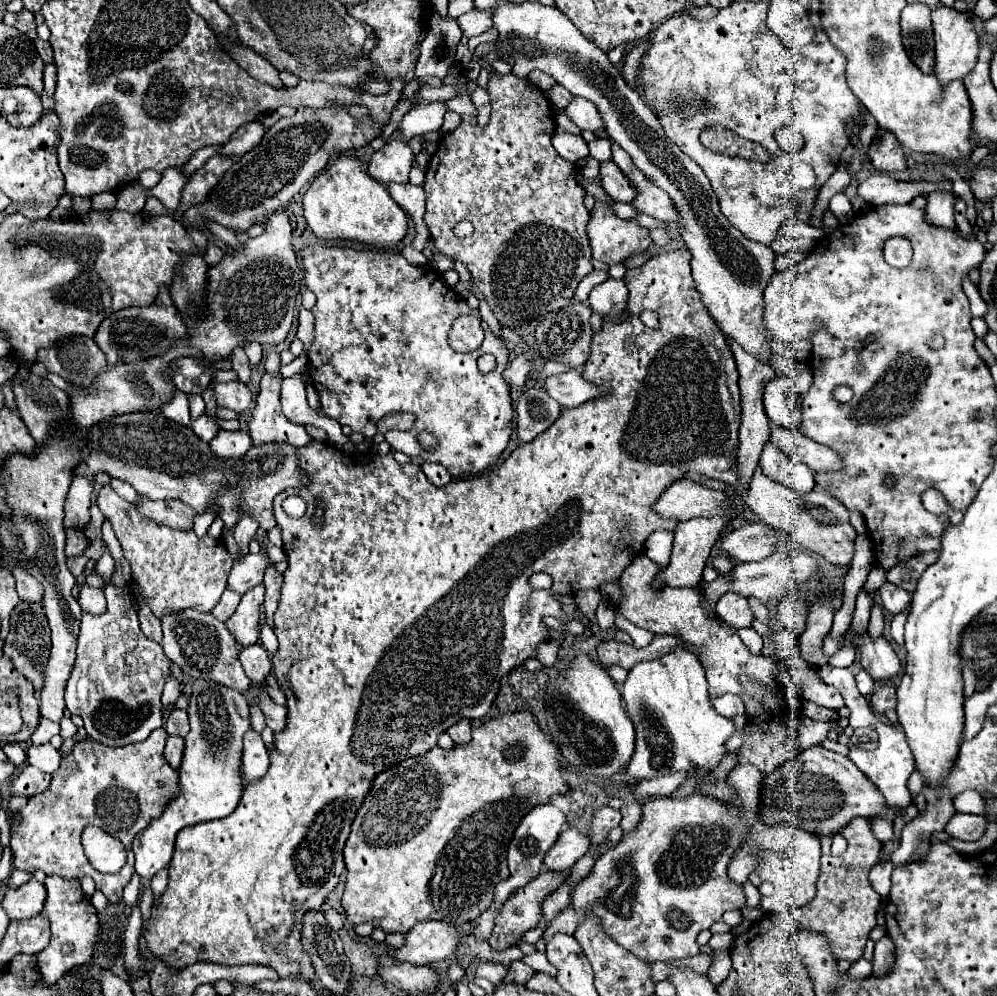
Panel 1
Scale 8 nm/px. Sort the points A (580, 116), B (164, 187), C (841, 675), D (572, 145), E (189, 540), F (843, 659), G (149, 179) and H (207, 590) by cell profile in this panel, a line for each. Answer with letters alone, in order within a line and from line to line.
A
B
C
D
E H
F
G

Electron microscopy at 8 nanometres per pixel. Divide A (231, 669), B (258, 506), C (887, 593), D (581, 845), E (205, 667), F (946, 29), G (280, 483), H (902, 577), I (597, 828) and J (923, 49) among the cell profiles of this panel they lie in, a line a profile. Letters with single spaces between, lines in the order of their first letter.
A E
B G
C
D
F
H
I
J

